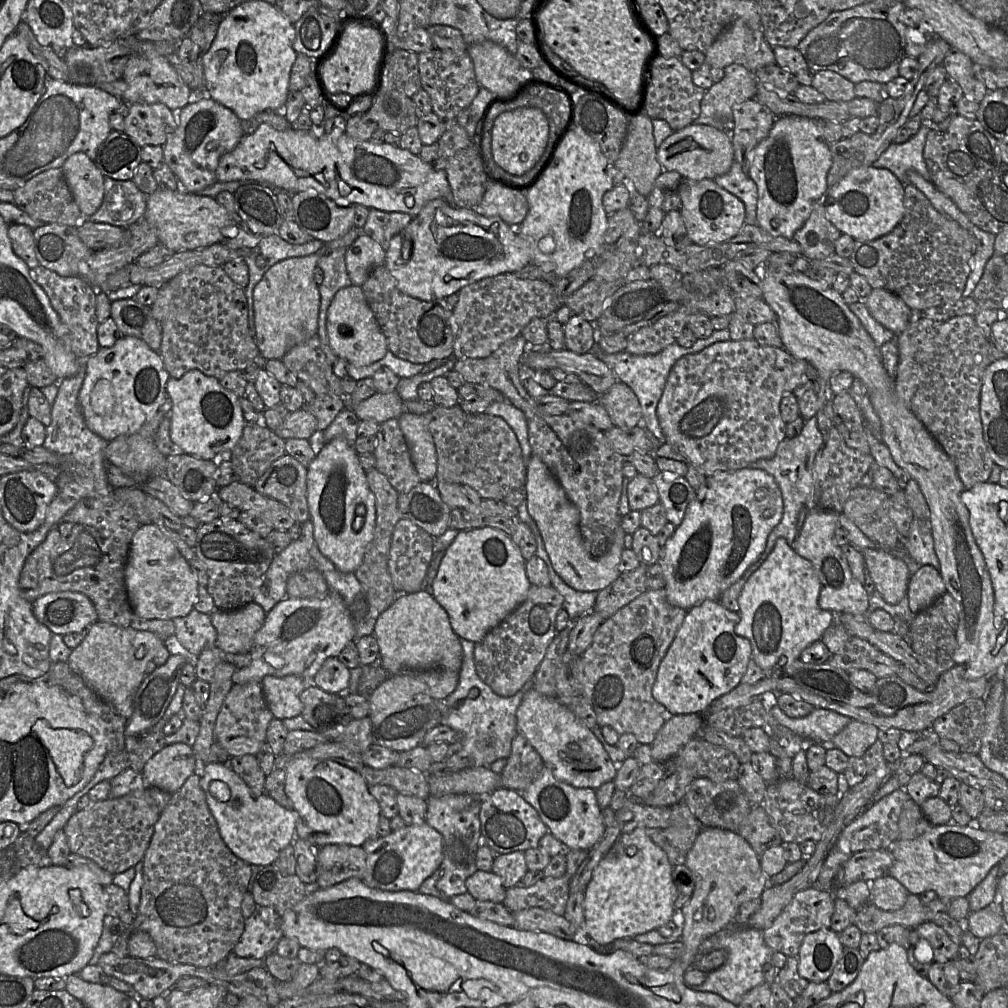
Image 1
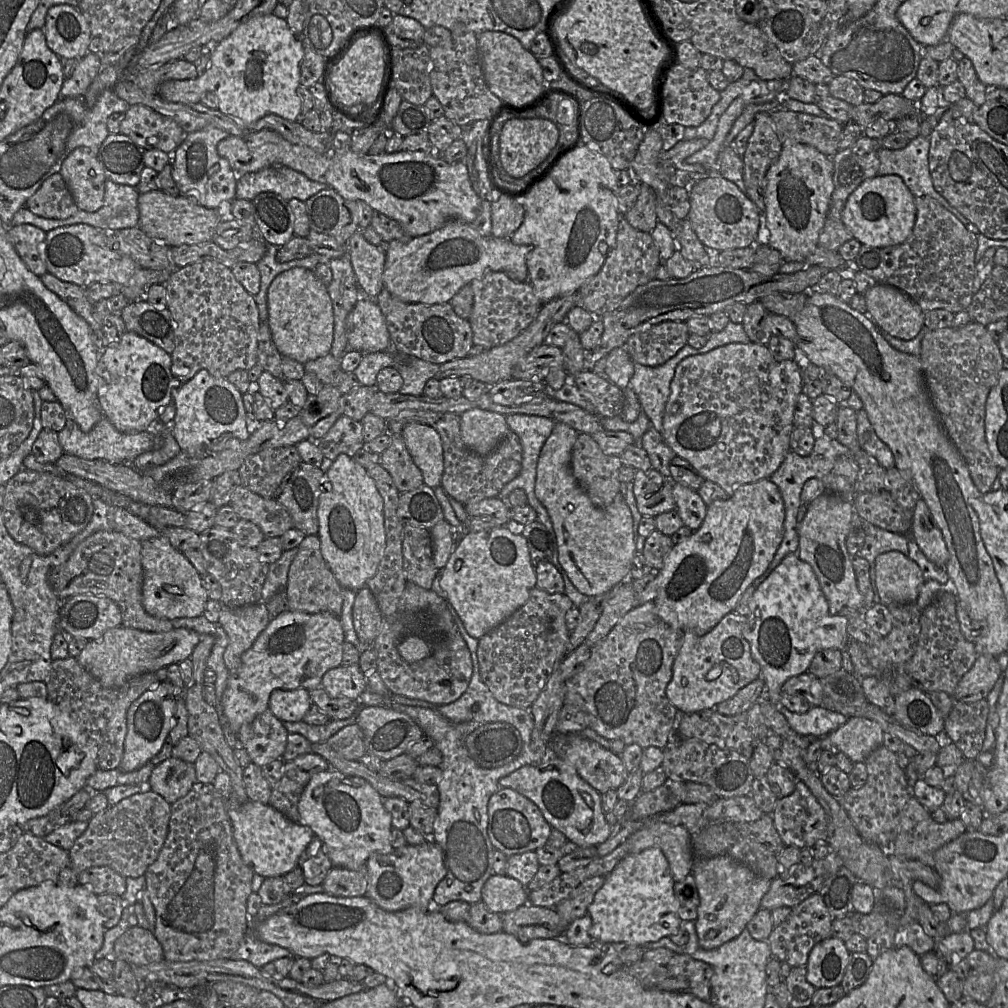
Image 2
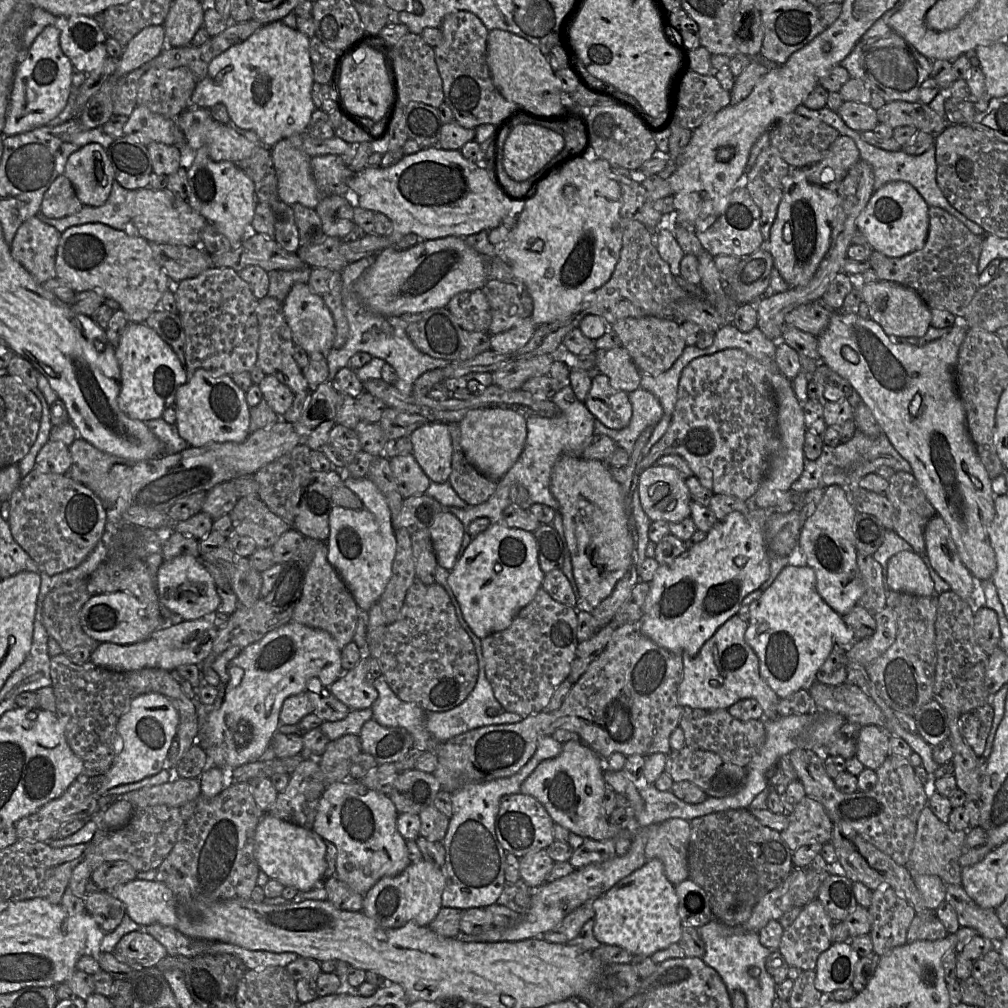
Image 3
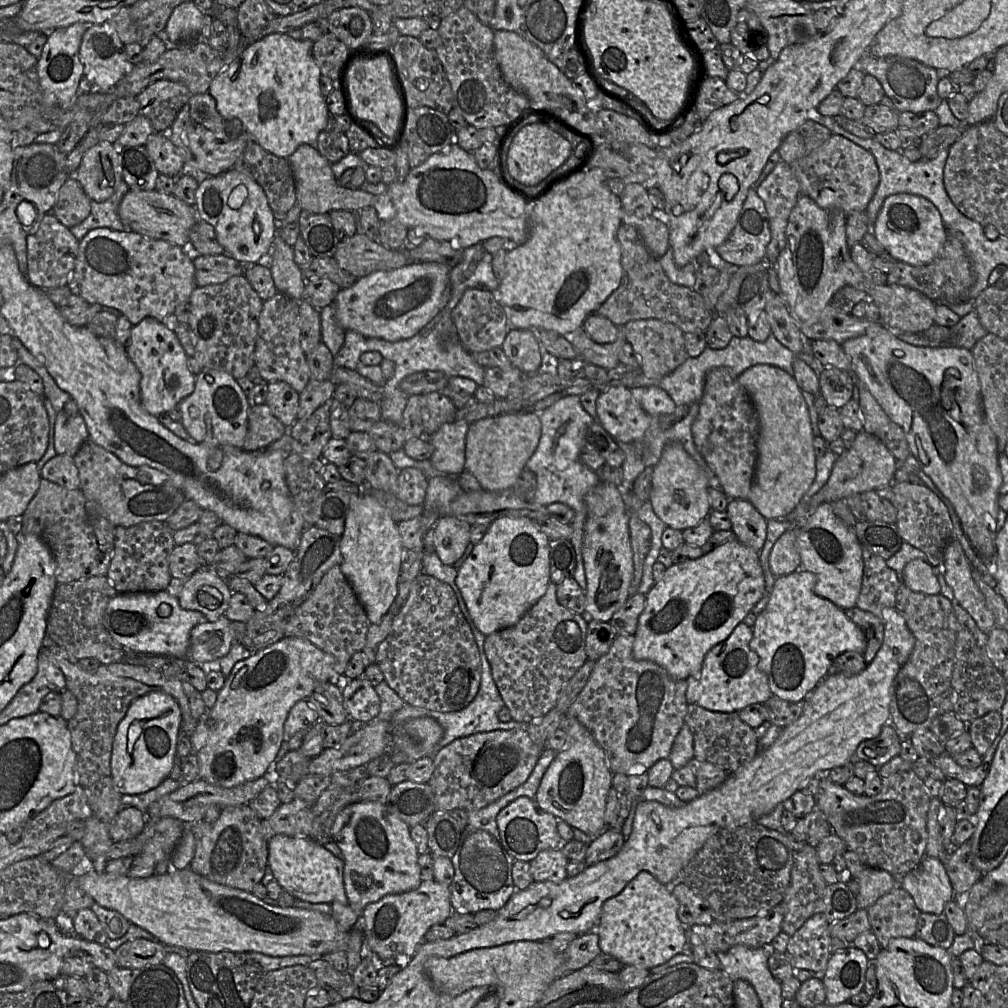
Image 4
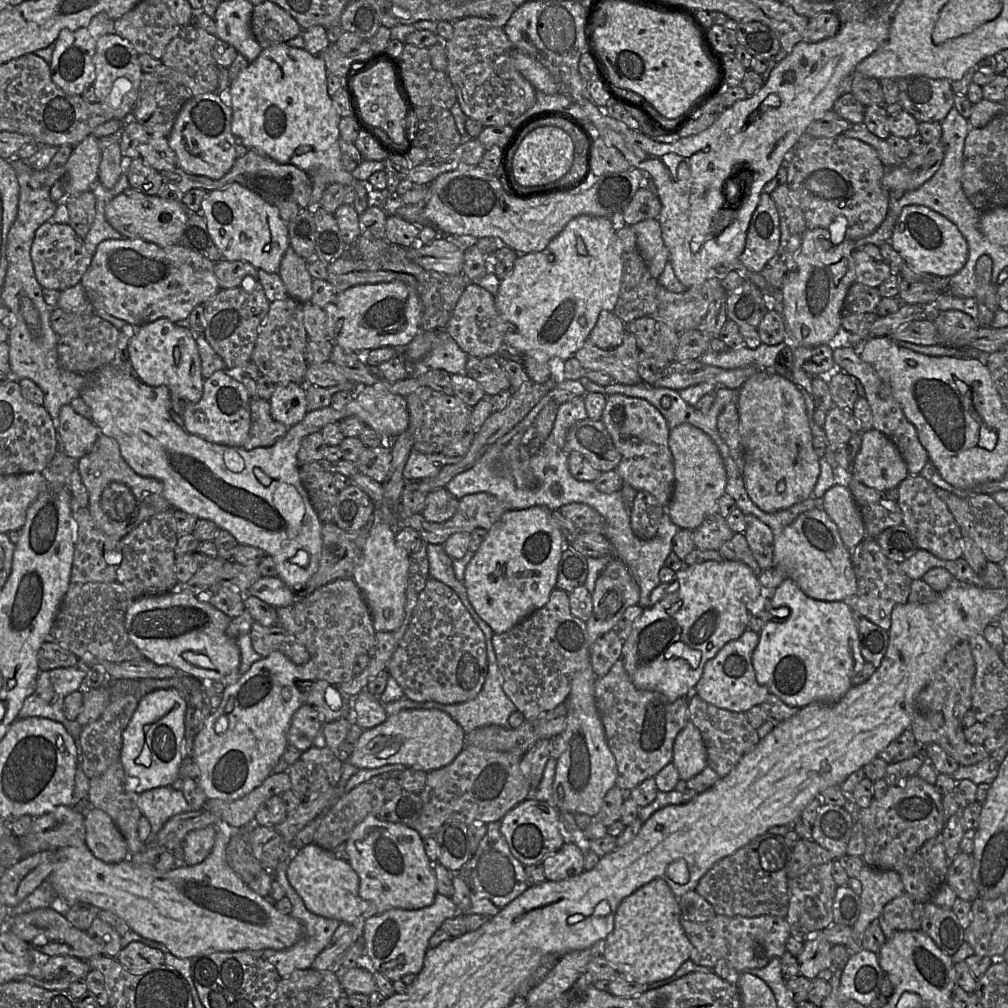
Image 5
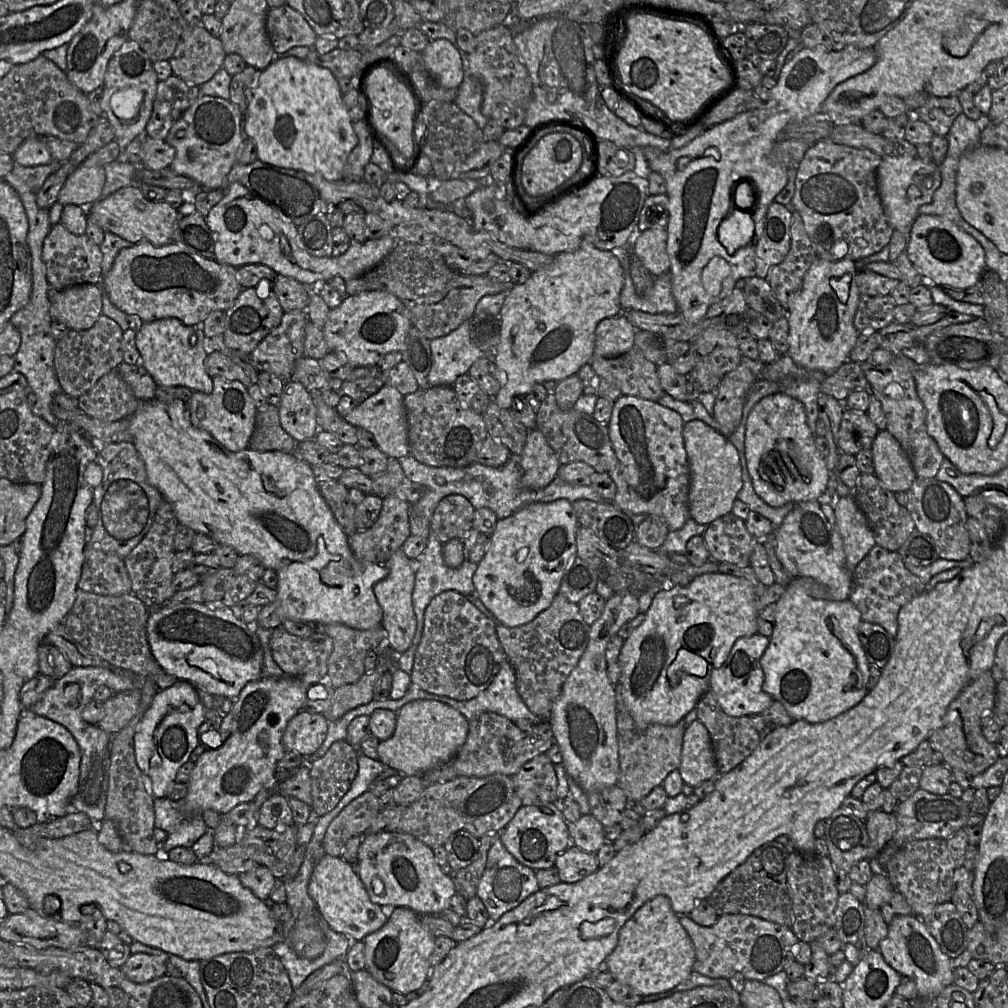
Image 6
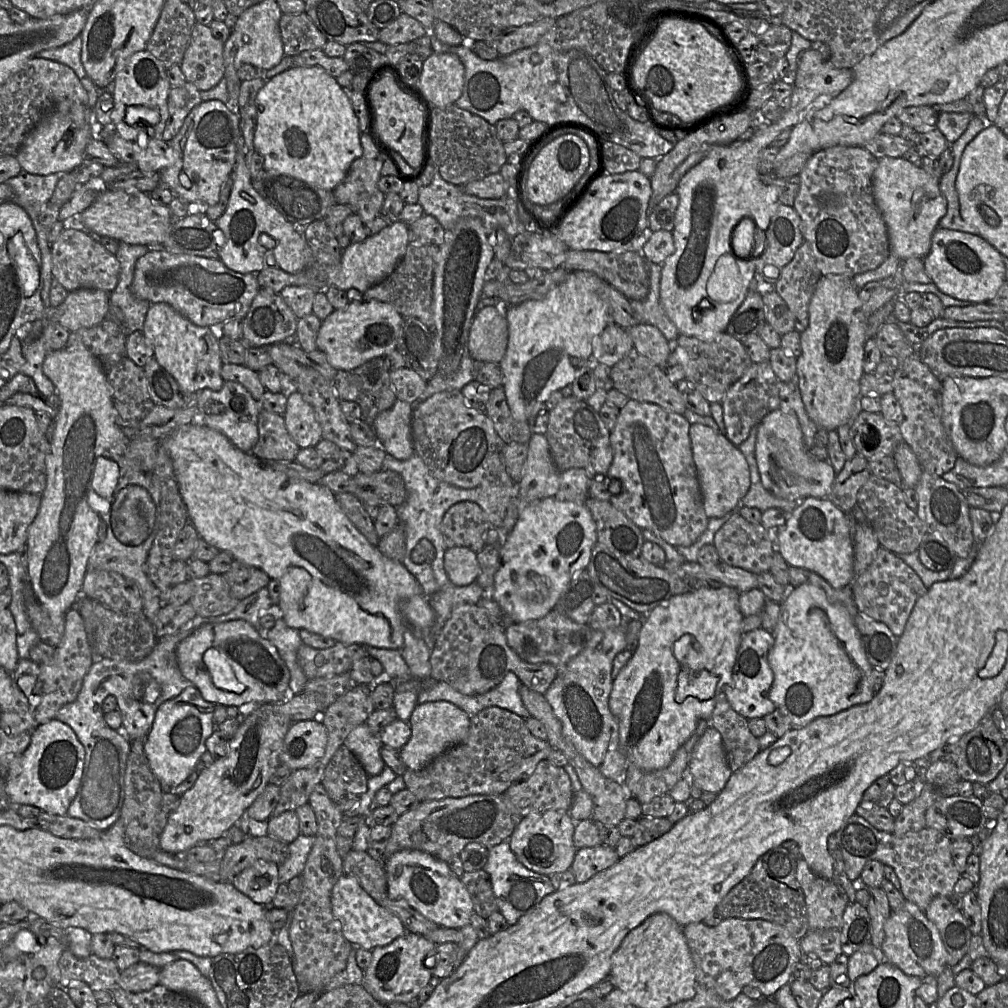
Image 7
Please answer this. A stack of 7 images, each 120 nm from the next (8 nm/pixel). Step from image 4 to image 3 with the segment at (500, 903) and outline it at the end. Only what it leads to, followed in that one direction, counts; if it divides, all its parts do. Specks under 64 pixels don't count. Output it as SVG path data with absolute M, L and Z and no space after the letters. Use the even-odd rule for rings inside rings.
M544 736L530 760L514 775L488 782L467 784L451 794L453 815L449 818L447 833L442 841L445 849L444 874L446 884L442 893L442 906L466 910L485 908L497 903L506 885L506 851L498 841L495 820L501 798L520 792L521 784L543 761L555 758L562 752L563 744Z

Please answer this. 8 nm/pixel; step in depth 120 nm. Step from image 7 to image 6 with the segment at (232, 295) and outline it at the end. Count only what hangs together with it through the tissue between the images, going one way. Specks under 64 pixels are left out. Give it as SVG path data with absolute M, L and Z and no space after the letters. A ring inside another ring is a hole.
M173 242L166 245L141 243L120 250L110 271L103 276L101 287L115 307L127 314L139 316L144 323L177 318L187 326L201 326L213 311L225 312L234 304L242 290L235 267L208 260L189 251L186 246Z

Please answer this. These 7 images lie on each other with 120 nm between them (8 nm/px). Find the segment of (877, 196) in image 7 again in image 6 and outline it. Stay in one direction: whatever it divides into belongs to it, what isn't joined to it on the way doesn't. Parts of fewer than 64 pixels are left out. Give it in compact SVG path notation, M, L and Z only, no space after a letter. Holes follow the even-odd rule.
M884 156L877 169L877 188L893 230L901 232L908 240L912 225L920 214L920 207L931 202L940 183L940 165L935 162L925 162L918 156Z

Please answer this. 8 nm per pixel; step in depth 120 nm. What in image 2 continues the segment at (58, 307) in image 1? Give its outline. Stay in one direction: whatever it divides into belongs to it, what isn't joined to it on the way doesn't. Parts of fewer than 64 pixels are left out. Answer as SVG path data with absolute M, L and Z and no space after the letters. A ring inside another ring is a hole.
M48 271L39 277L50 291L60 297L77 315L82 317L89 324L92 332L100 342L100 330L102 325L94 318L94 304L87 297L87 288L60 280Z

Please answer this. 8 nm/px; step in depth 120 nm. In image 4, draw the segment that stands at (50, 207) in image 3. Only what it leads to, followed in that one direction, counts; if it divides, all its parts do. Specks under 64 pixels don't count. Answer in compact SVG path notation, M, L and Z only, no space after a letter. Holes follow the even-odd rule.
M72 176L61 186L51 213L68 228L84 221L91 211L91 199Z

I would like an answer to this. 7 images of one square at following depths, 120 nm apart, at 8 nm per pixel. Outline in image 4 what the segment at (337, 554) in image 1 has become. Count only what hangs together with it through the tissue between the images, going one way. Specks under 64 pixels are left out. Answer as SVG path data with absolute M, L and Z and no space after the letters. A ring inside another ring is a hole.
M362 489L346 516L345 529L340 536L340 549L340 570L363 606L369 622L380 623L397 597L405 549L397 522L385 507Z

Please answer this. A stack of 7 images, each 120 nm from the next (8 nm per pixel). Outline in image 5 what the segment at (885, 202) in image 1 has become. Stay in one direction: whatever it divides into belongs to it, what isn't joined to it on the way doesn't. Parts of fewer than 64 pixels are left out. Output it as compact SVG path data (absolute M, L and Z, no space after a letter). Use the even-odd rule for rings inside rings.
M907 205L902 209L890 244L913 271L940 277L950 278L955 275L964 267L968 258L967 242L957 226L943 215L922 205Z

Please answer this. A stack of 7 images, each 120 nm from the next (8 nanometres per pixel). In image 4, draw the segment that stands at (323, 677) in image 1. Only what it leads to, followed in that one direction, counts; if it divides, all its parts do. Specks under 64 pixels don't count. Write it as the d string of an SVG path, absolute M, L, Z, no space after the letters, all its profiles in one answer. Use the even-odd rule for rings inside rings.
M365 676L350 680L342 689L342 694L349 719L365 724L377 719L380 697Z

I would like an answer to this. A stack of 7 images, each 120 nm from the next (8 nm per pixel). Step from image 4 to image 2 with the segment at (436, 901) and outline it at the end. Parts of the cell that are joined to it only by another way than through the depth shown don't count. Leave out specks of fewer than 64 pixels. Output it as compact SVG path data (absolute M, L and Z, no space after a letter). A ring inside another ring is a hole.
M434 841L422 845L406 845L389 853L374 852L367 859L367 897L380 908L396 912L408 908L429 910L438 883L445 877L442 850Z

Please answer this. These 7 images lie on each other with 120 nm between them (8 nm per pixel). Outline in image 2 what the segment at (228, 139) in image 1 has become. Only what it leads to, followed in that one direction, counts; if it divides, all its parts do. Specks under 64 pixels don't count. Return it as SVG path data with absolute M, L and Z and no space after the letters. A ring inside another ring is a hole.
M209 128L186 135L182 144L171 155L172 177L180 194L187 196L199 205L215 210L221 210L236 199L238 175L231 168L228 160L217 152L220 141L229 134L221 129Z

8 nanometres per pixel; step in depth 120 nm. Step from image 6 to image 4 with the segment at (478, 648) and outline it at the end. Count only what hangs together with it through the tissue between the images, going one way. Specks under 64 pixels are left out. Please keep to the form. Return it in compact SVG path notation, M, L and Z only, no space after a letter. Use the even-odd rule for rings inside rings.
M423 572L413 581L391 632L379 644L375 663L405 703L432 711L455 712L465 708L481 685L478 646L455 593L447 583Z

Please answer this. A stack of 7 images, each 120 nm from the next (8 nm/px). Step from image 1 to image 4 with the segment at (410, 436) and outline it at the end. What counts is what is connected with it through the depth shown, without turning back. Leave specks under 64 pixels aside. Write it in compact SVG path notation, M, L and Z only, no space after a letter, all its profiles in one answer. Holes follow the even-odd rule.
M457 420L443 424L428 437L433 446L429 459L433 467L447 476L458 476L465 468L465 440L469 423Z

